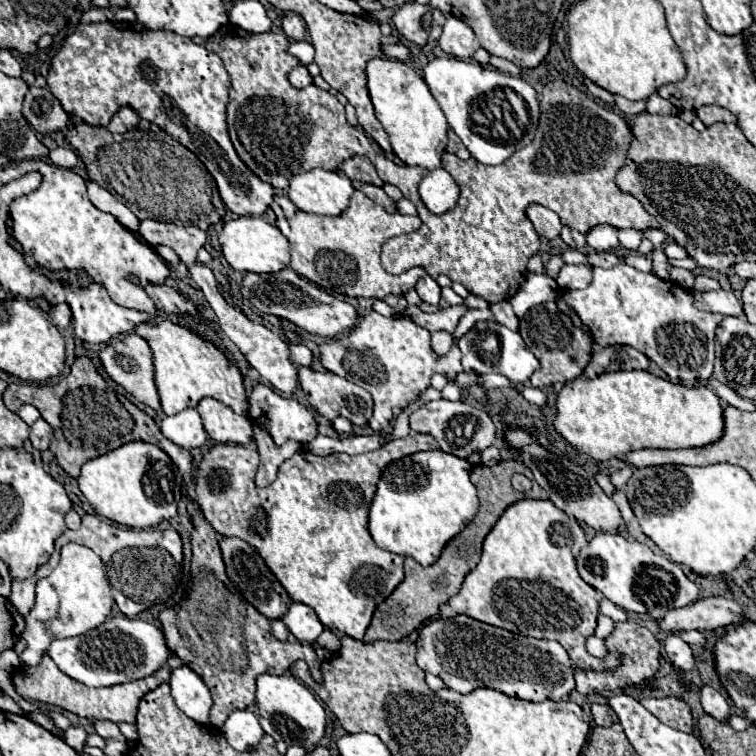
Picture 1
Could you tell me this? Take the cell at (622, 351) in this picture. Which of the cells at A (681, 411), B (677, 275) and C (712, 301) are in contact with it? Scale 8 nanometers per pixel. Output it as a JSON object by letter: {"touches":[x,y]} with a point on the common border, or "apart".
{"A":{"touches":[613,371]},"B":"apart","C":"apart"}

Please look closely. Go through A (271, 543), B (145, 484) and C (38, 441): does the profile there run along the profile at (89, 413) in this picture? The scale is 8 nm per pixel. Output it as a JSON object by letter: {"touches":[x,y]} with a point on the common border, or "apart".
{"A":{"touches":[192,475]},"B":{"touches":[129,442]},"C":{"touches":[52,430]}}

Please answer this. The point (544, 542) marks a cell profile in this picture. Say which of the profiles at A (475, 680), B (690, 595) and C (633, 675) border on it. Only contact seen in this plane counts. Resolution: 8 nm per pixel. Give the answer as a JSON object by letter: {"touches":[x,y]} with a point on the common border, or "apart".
{"A":{"touches":[521,634]},"B":{"touches":[580,575]},"C":{"touches":[604,670]}}

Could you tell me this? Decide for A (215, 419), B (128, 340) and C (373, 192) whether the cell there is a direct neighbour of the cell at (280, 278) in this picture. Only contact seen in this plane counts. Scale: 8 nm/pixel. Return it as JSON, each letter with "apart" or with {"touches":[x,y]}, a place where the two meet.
{"A":"apart","B":"apart","C":"apart"}

